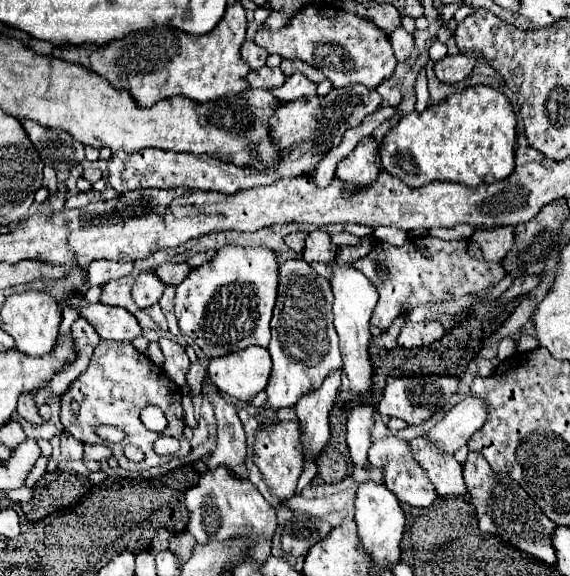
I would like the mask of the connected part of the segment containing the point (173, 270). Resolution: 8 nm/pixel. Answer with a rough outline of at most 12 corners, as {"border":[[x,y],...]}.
{"border":[[164,263],[154,273],[166,285],[180,285],[188,263]]}

